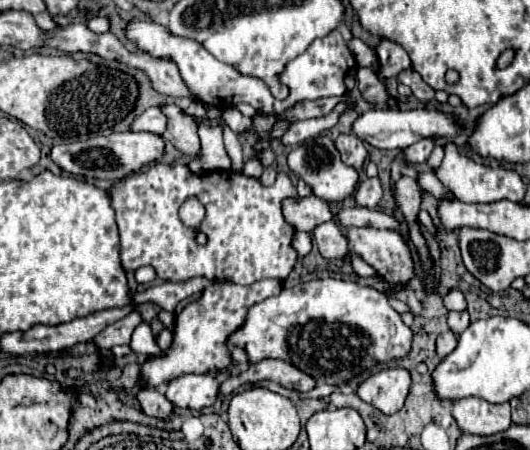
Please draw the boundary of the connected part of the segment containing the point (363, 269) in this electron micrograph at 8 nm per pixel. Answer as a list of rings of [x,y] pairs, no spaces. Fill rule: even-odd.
[[[351,255],[351,263],[353,263],[355,273],[361,275],[361,277],[375,277],[375,275],[377,275],[377,271],[375,271],[373,267],[369,267],[369,265],[367,265],[363,259],[359,259],[357,255]]]

